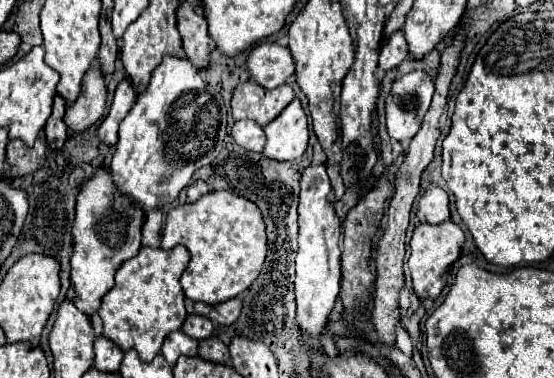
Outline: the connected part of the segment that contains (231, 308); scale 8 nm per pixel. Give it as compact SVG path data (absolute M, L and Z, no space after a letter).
M232 298L232 300L226 300L218 306L206 306L202 302L196 302L194 304L194 312L196 314L202 314L202 316L208 316L214 324L234 324L240 316L240 310L242 310L242 300L240 298Z

